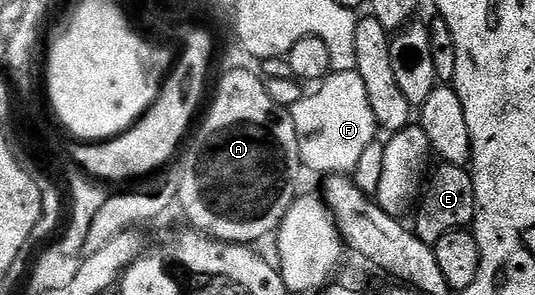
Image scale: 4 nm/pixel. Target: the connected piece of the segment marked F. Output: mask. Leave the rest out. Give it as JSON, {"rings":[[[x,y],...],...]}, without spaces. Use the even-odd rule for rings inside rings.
{"rings":[[[356,70],[340,71],[329,73],[317,85],[317,88],[316,92],[312,93],[311,91],[288,110],[291,114],[291,121],[294,122],[295,134],[298,135],[301,167],[320,172],[322,176],[351,175],[355,173],[363,151],[378,138],[380,132],[378,120],[374,116],[374,111],[372,111],[366,94],[366,84]]]}

